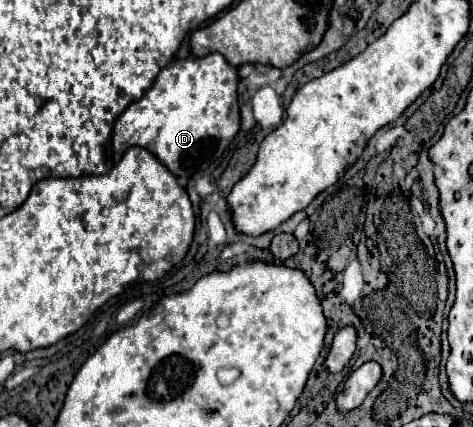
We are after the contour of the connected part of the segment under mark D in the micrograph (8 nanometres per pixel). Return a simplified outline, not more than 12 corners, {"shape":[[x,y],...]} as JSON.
{"shape":[[174,60],[111,134],[177,178],[239,130],[237,68]]}

